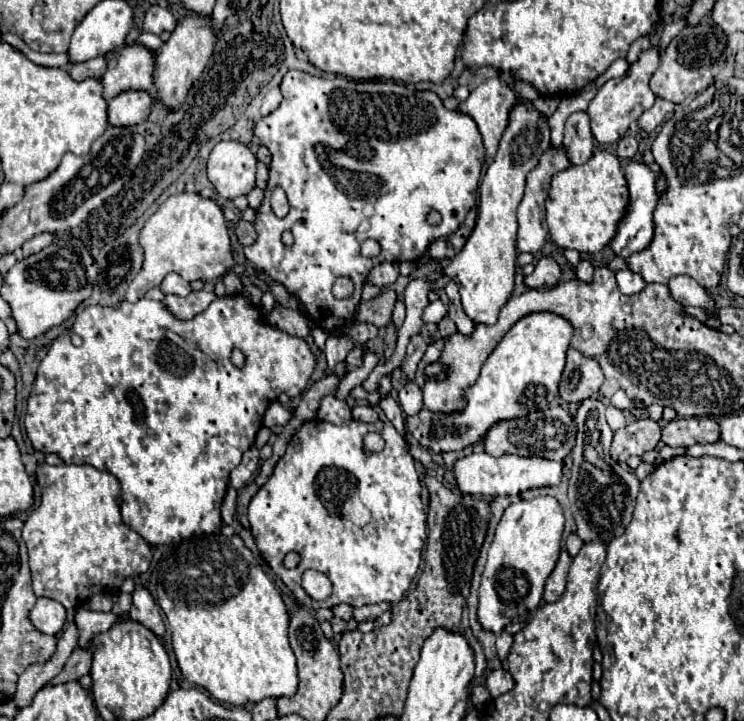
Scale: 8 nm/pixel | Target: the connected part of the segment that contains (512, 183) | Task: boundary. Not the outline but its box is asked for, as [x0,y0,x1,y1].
[444,104,550,324]

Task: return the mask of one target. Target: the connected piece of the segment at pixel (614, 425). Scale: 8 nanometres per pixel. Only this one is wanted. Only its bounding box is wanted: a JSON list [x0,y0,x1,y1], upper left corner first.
[606,406,626,430]

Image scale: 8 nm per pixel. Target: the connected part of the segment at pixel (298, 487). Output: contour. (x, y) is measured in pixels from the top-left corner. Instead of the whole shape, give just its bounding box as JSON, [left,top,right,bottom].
[248,418,427,608]

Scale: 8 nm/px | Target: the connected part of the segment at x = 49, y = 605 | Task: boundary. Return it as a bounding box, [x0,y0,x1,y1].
[30,598,66,634]

